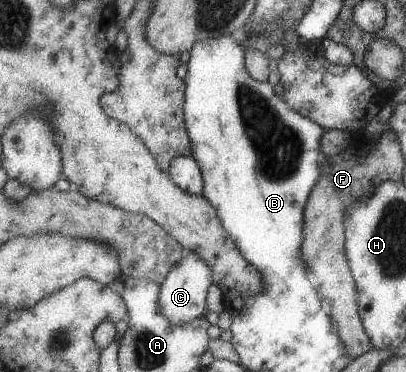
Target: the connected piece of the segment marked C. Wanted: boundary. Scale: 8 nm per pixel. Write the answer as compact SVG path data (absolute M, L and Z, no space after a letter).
M184 252L180 262L173 266L159 285L156 300L159 314L175 326L185 325L189 321L203 316L206 312L205 297L211 284L211 271L206 262L195 253Z

